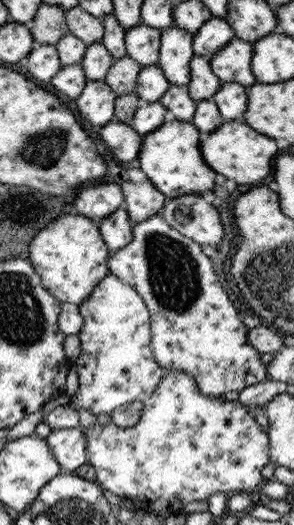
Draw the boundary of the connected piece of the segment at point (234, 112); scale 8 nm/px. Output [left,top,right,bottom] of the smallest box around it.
[212,82,247,121]

